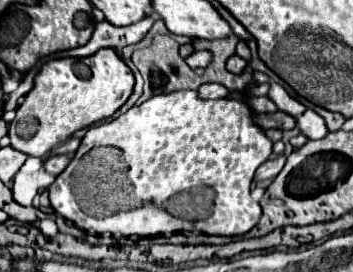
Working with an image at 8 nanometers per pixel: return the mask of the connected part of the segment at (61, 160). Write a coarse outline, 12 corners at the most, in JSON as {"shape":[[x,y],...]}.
{"shape":[[55,155],[45,163],[51,175],[59,175],[71,161],[71,155]]}

